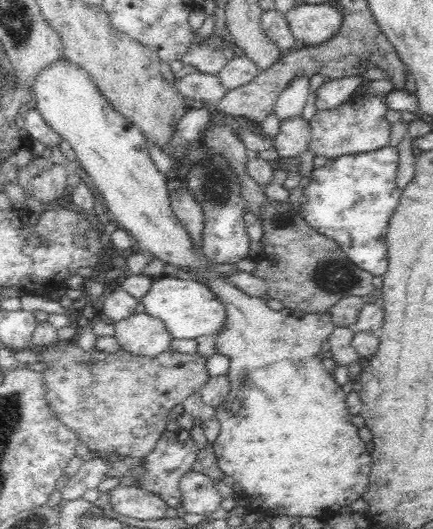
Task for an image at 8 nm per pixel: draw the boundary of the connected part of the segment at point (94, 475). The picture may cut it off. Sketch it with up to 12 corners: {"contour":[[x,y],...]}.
{"contour":[[95,457],[84,461],[63,488],[59,507],[73,494],[97,489],[111,463]]}

